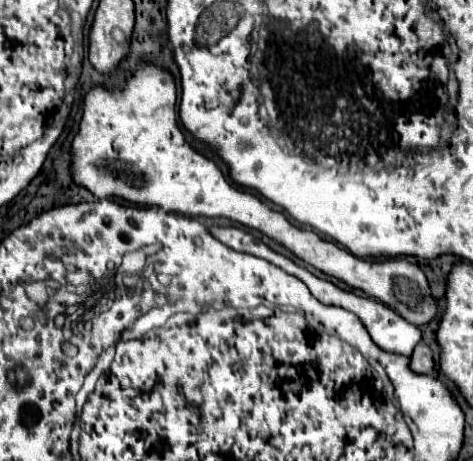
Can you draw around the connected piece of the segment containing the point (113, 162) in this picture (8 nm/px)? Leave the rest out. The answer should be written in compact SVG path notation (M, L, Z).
M141 64L123 88L93 88L85 96L79 134L73 140L73 178L95 196L121 196L125 200L159 206L165 212L183 216L223 216L261 230L287 246L311 266L363 290L367 296L395 308L405 320L421 326L437 316L437 302L431 286L417 264L405 258L363 260L351 252L323 242L317 234L299 230L275 210L269 210L249 192L239 192L225 178L219 166L193 150L179 130L176 85L167 70Z

